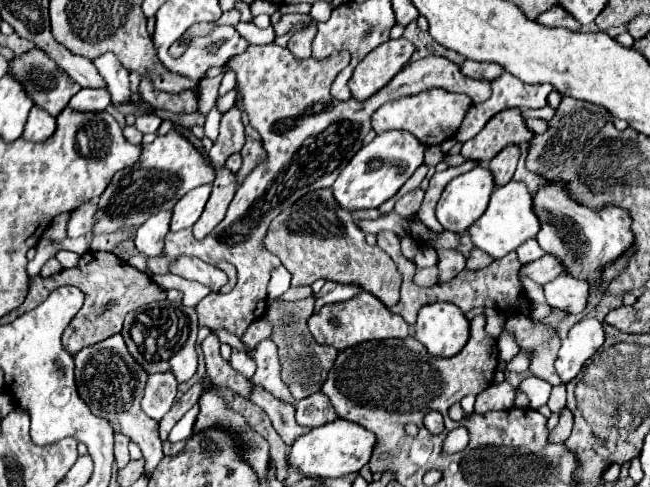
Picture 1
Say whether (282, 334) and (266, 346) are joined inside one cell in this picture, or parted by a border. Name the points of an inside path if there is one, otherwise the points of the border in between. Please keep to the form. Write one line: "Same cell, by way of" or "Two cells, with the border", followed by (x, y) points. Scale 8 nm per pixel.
Two cells, with the border (271, 339), (278, 348), (282, 368), (280, 371), (281, 380), (285, 382), (286, 387), (296, 401)

